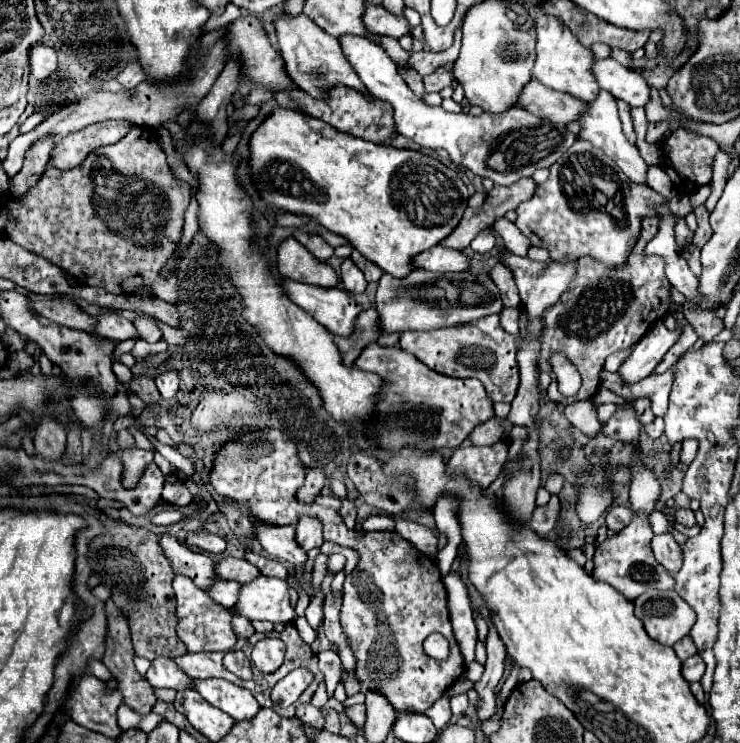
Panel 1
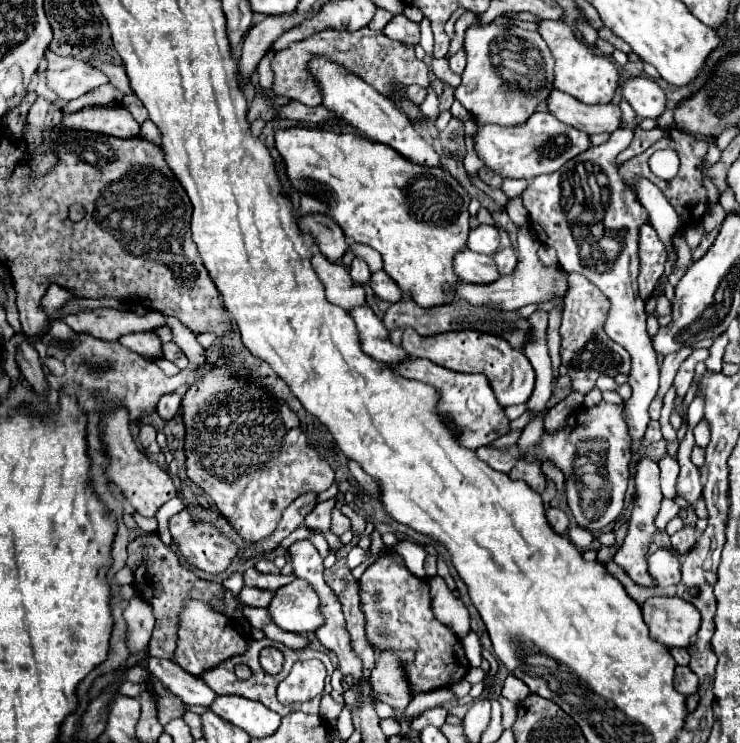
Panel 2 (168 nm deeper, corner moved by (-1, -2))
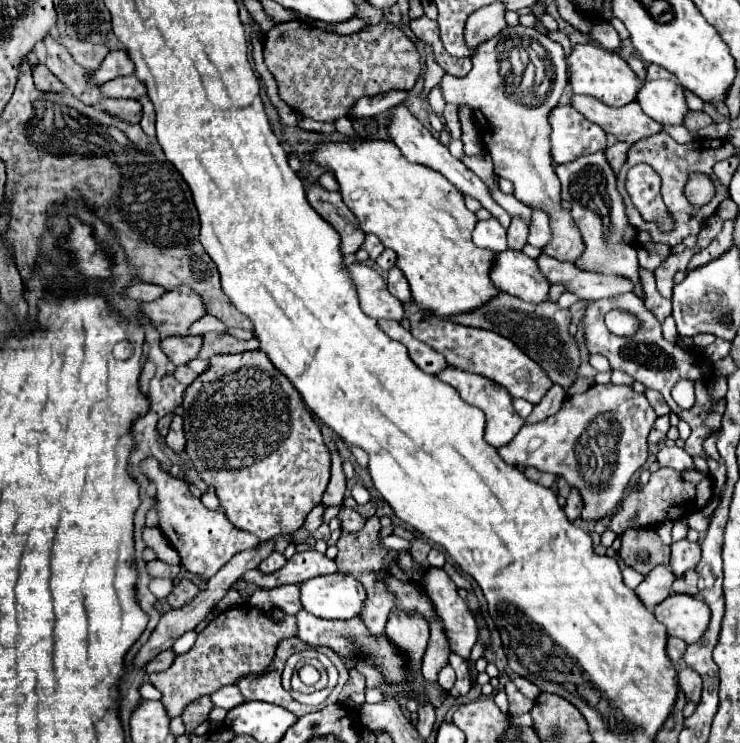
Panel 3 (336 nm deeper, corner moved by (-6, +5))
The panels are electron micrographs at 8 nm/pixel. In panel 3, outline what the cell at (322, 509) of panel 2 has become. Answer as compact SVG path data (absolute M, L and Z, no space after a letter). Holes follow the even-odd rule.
M327 441L331 447L331 457L333 457L333 467L331 467L331 481L323 493L323 505L325 507L341 507L343 497L345 497L345 475L341 469L341 457L331 441Z

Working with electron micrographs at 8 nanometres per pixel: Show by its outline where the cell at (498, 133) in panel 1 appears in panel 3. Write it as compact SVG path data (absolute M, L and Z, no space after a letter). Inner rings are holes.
M557 105L549 113L553 165L569 163L581 155L605 149L605 131L589 123L571 105Z

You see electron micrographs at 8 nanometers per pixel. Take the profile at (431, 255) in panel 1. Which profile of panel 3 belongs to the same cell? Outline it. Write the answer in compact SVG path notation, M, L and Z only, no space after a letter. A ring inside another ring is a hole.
M507 249L497 253L491 267L491 281L495 281L497 289L523 301L547 301L549 283L543 279L543 275L539 275L537 263L525 257L521 251Z

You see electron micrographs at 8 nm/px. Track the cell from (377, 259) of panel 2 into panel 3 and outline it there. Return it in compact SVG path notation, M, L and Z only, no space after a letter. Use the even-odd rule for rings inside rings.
M385 249L381 255L379 255L379 259L375 261L383 271L389 271L391 267L395 267L395 259L397 259L397 255L395 255L395 251L391 251L391 249Z

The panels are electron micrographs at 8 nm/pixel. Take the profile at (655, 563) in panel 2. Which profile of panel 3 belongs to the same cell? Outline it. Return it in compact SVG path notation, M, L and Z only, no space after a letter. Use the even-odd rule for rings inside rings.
M661 563L653 571L647 573L643 583L635 589L639 599L645 603L647 609L653 609L655 603L661 603L667 595L671 595L671 585L675 581L675 575L669 565Z

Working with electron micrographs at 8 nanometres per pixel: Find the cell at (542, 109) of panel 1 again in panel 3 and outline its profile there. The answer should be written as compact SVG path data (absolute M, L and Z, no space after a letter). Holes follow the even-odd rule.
M573 95L571 107L575 107L587 121L603 127L605 133L615 135L617 141L635 143L661 131L661 125L645 115L637 101L623 107L607 107L605 103L599 103L599 99Z

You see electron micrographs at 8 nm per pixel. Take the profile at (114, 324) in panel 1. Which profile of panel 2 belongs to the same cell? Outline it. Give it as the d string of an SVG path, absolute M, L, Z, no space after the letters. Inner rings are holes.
M150 332L150 334L126 334L126 338L120 338L120 342L124 346L128 346L130 350L134 350L140 356L150 358L150 360L158 360L164 356L162 354L162 340L154 332Z

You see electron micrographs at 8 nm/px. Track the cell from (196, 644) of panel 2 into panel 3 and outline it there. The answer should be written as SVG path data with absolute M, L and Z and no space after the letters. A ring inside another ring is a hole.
M251 605L235 607L217 615L217 619L197 635L195 645L187 653L175 655L175 663L163 673L149 675L149 681L161 691L161 703L169 719L179 717L183 707L197 697L211 695L219 687L231 685L247 673L263 673L275 655L277 643L293 635L295 619L291 619L291 615L283 621L273 621L267 613Z

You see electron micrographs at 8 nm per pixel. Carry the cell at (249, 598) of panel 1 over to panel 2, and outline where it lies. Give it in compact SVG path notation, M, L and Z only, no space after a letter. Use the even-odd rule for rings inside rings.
M306 580L276 590L268 610L274 622L288 632L316 632L324 624L320 598Z

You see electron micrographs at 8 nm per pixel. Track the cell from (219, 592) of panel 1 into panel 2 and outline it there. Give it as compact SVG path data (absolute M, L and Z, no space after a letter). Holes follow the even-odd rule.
M244 586L242 592L240 592L240 598L242 598L242 602L244 602L246 606L252 606L252 608L266 608L266 606L270 606L270 602L272 602L272 598L274 598L274 592Z

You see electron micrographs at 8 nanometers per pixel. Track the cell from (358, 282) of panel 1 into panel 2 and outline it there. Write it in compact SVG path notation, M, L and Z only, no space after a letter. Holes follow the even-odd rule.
M354 258L354 262L352 262L352 266L350 266L350 276L354 278L354 282L362 282L362 284L366 284L368 280L370 280L370 268L368 268L368 264L362 260L362 258Z

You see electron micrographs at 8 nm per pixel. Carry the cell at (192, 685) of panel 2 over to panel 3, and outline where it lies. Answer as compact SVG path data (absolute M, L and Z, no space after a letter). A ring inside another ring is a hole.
M235 685L231 687L221 687L221 691L215 691L211 693L211 701L215 707L223 707L223 709L231 709L239 703L243 703L243 695L239 693L239 689Z

